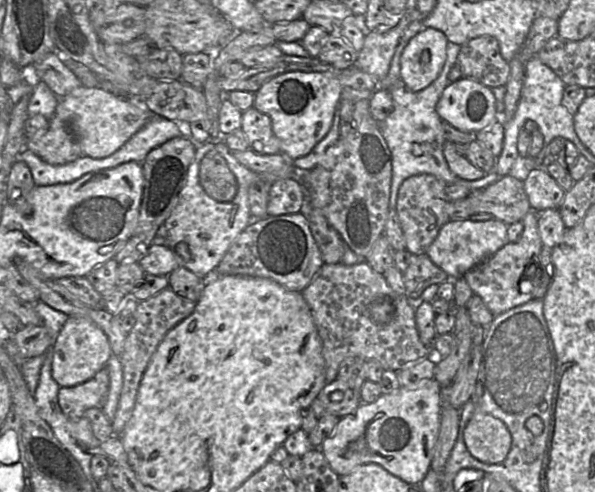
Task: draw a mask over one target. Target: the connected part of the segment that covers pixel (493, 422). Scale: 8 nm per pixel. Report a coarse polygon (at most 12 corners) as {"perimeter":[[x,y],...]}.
{"perimeter":[[478,406],[464,429],[470,454],[488,465],[509,453],[512,437],[500,419]]}

